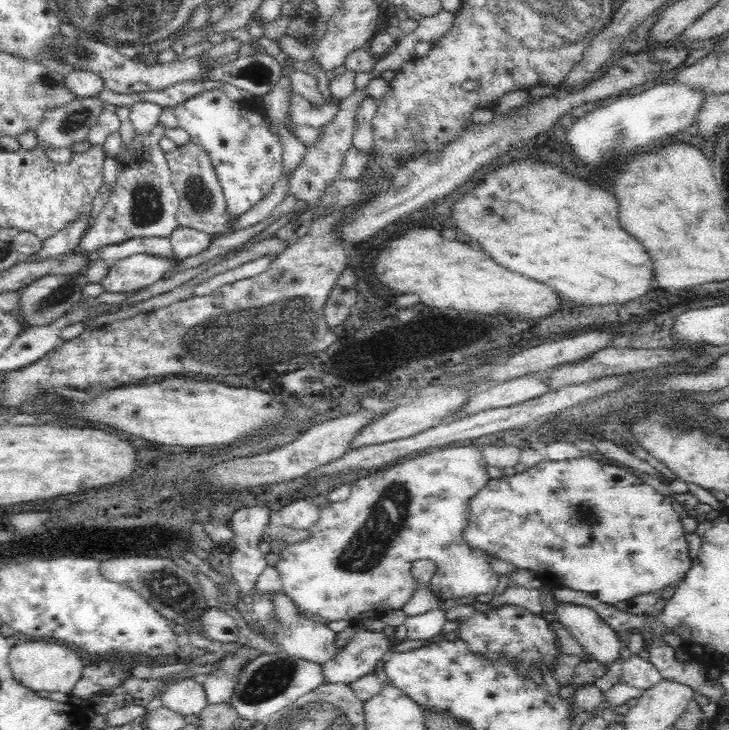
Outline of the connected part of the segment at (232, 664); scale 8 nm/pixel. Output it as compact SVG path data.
M243 645L240 650L227 654L220 661L218 668L208 676L208 680L203 682L204 693L208 706L229 703L237 682L237 675L243 670L244 666L254 660L258 651L248 645Z

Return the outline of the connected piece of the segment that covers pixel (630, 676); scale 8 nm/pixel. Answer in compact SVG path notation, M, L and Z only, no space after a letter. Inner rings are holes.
M631 656L629 660L621 662L621 665L622 674L618 684L646 690L663 680L656 667L642 657Z

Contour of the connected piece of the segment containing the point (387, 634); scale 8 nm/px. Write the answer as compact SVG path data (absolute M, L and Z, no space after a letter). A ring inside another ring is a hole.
M359 630L345 647L341 647L339 653L331 661L322 665L325 683L350 684L367 673L373 673L374 666L378 664L378 660L388 660L389 655L393 653L396 649L395 647L401 642L393 638L390 631Z

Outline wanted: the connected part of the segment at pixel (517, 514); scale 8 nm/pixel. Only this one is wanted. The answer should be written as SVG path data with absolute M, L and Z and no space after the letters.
M544 457L538 464L528 467L524 472L516 473L512 476L504 475L501 478L490 479L489 483L480 489L469 502L467 510L468 524L464 529L464 540L470 547L485 550L496 559L506 560L515 564L517 568L527 568L534 572L540 579L542 586L554 588L565 588L594 595L598 600L612 605L620 600L626 600L644 592L654 592L662 590L668 586L676 587L692 566L693 559L688 555L688 543L686 543L686 533L682 527L679 513L672 507L669 497L662 495L651 485L645 483L642 478L630 472L622 470L610 464L602 464L596 458L572 458L568 460L554 461Z

